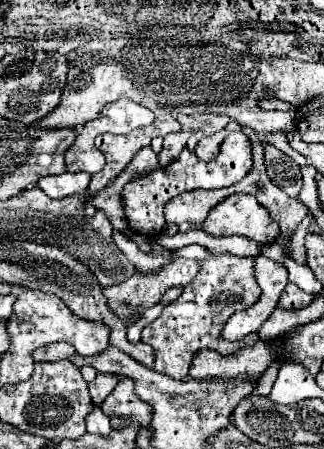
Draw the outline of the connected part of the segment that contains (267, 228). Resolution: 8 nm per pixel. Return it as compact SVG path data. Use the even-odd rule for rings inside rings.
M232 194L212 208L202 224L184 222L179 225L179 232L187 232L194 228L202 228L214 236L228 236L228 234L242 234L261 245L272 244L280 234L278 223L270 218L270 214L260 206L256 197L250 194Z

